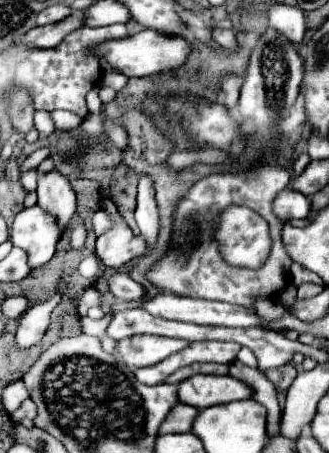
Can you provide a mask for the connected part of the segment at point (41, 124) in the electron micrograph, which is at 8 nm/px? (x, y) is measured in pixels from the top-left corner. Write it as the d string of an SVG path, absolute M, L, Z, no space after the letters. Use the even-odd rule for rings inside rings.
M37 111L37 113L35 113L35 127L37 127L41 139L47 137L47 135L55 129L53 123L51 123L51 119L49 119L49 113L47 113L47 111Z

